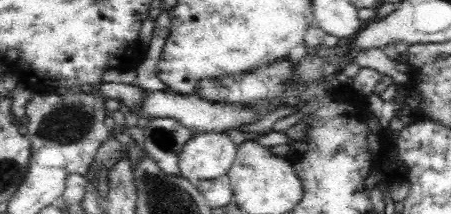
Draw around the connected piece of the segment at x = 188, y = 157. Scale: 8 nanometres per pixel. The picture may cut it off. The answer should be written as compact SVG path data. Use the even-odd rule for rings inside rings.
M224 133L191 135L178 152L180 175L192 184L225 175L234 161L236 148L237 145Z

